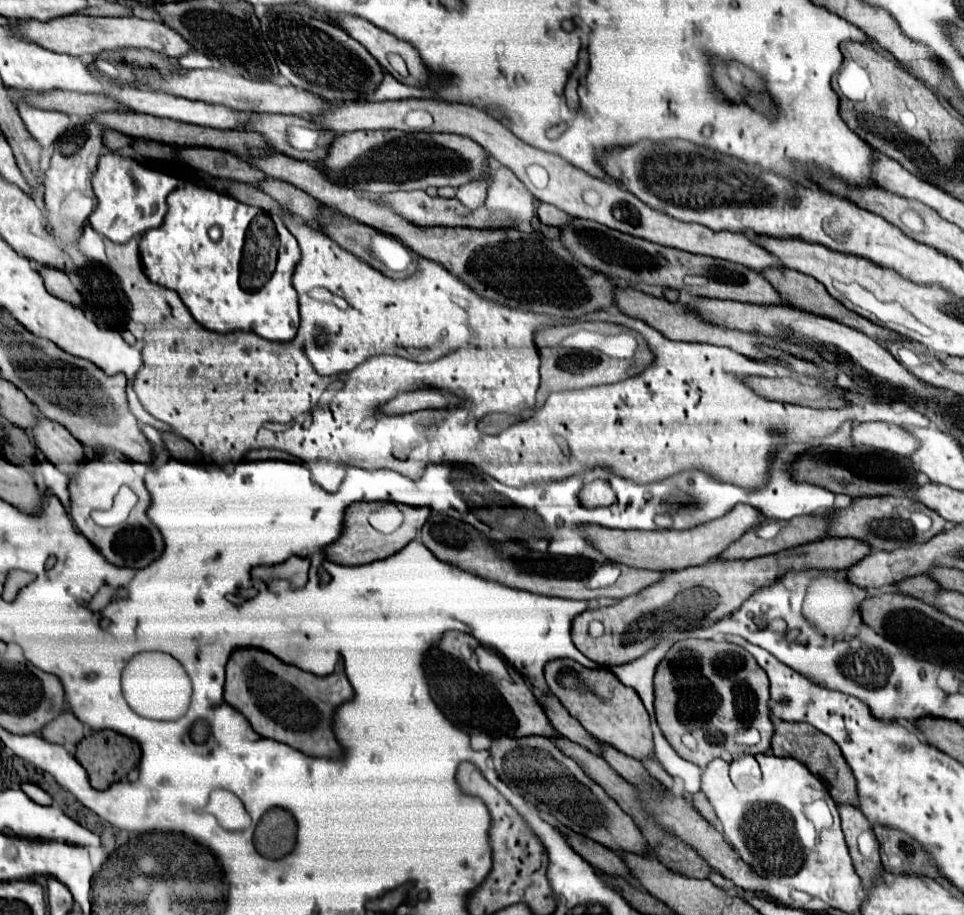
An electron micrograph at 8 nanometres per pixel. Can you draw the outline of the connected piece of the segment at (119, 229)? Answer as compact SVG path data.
M105 153L99 159L99 167L93 175L93 191L99 199L99 205L89 215L89 223L97 233L105 235L113 243L127 243L135 235L143 235L163 223L167 213L165 199L177 187L179 179L169 173L147 169L137 161L117 153Z

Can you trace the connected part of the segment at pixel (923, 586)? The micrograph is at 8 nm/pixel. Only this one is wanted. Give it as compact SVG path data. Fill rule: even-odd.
M925 575L907 577L905 581L897 581L897 585L893 585L893 587L903 595L911 595L921 601L925 601L927 597L931 597L939 589L939 585L931 577L925 577Z

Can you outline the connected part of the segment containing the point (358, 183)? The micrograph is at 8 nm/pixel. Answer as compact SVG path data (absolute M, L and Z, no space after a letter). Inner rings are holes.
M351 131L335 137L329 153L315 165L337 185L349 185L361 193L383 195L391 191L409 191L433 187L461 187L471 181L491 181L489 153L473 139L443 133L403 133L403 131Z

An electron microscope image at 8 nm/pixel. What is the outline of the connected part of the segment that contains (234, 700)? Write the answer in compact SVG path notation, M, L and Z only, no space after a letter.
M255 647L235 649L227 663L225 701L241 711L251 723L253 731L257 731L261 737L291 745L309 757L337 757L339 741L333 731L333 717L337 707L345 701L351 701L353 695L353 687L347 681L343 669L337 669L325 677L317 677L313 673L301 671L295 665L285 665L279 657Z

